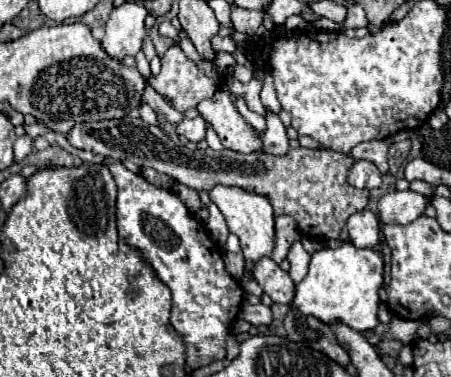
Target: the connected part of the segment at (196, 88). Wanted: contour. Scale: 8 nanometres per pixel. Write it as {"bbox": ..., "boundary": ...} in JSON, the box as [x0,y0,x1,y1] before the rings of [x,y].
{"bbox":[150,44,218,112],"boundary":[[[176,44],[162,56],[162,72],[156,78],[152,76],[150,84],[158,94],[170,98],[178,112],[194,108],[200,100],[210,98],[218,88],[218,84],[204,76]]]}

